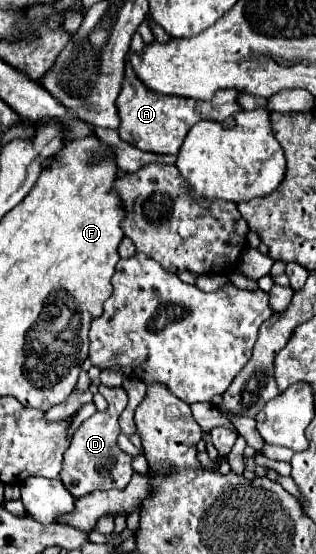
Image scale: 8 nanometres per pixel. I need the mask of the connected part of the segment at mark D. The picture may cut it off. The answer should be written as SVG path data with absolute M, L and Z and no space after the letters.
M99 385L99 393L107 399L109 409L107 411L97 411L93 417L89 417L87 421L81 423L81 427L77 429L77 433L71 439L69 449L63 455L63 469L61 469L61 481L63 485L69 489L69 493L73 497L83 497L93 493L95 489L99 491L109 491L109 489L123 489L131 477L133 477L133 469L131 469L131 455L123 453L117 447L117 437L121 433L119 427L119 417L123 413L123 409L127 407L127 395L125 389L109 389Z

